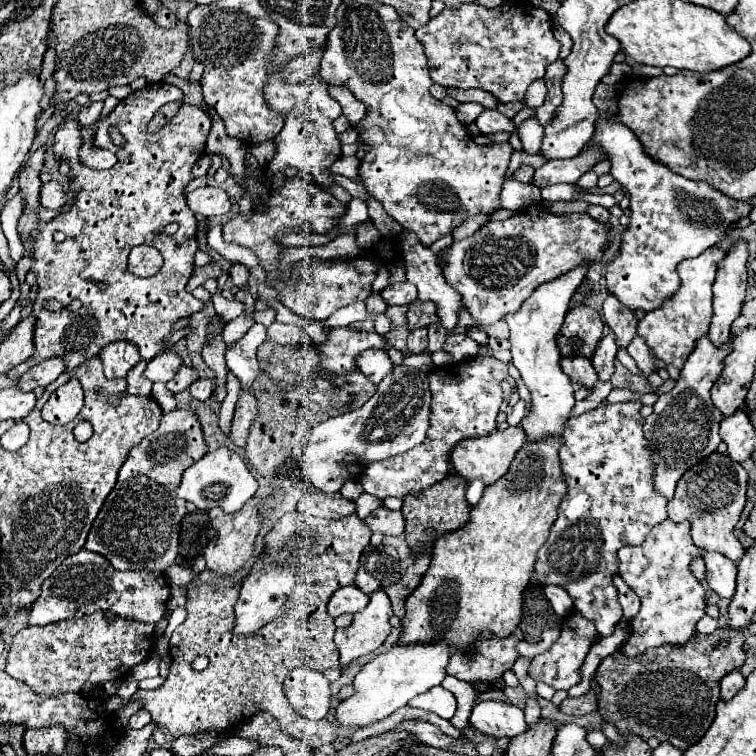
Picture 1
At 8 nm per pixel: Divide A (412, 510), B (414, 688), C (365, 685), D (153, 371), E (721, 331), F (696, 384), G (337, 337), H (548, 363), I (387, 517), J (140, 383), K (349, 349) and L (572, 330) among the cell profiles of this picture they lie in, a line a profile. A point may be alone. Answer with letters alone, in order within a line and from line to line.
A
B C
D
E
F
G K
H
I
J
L

